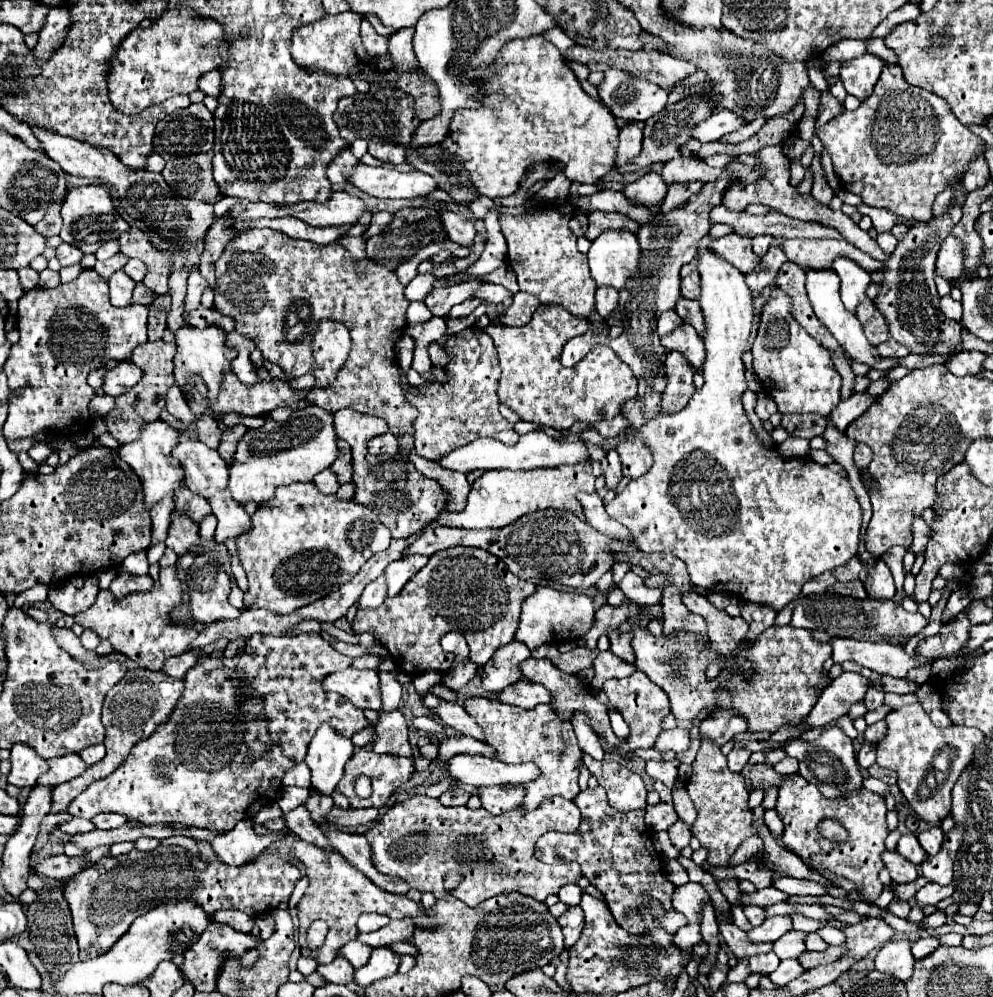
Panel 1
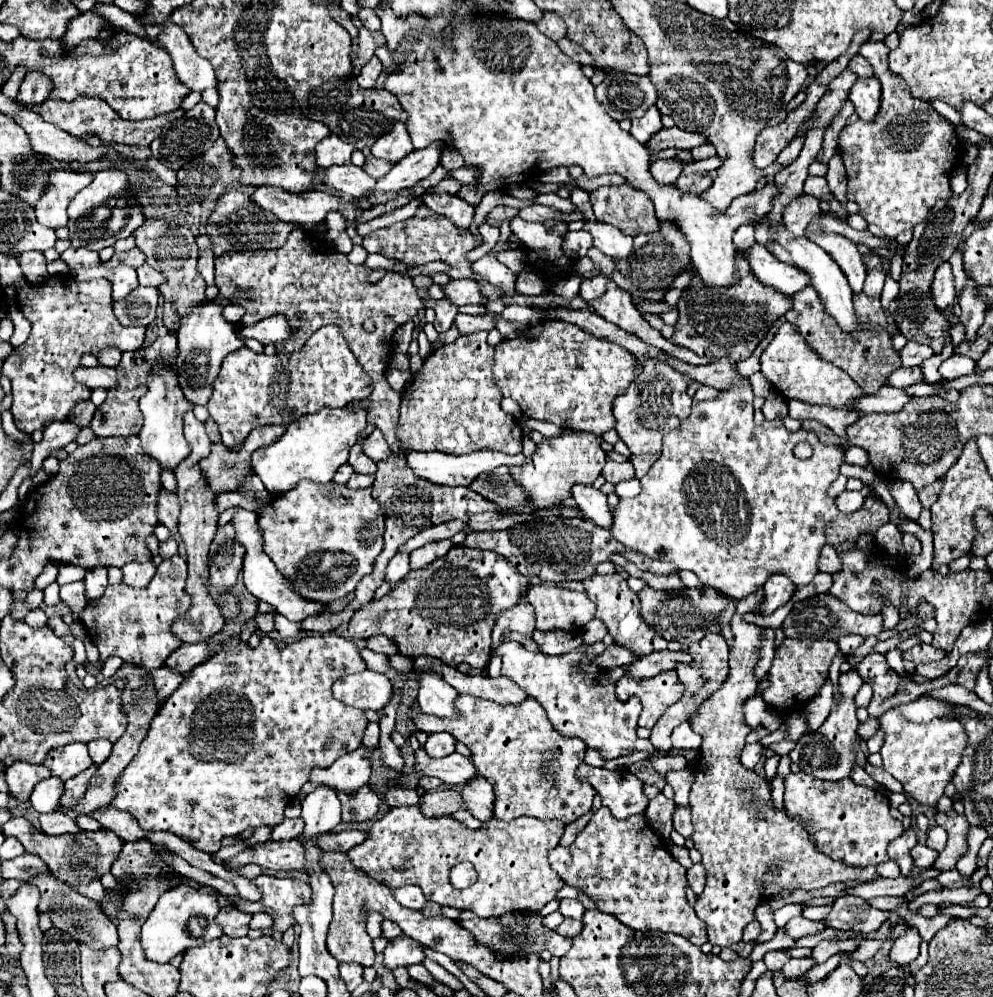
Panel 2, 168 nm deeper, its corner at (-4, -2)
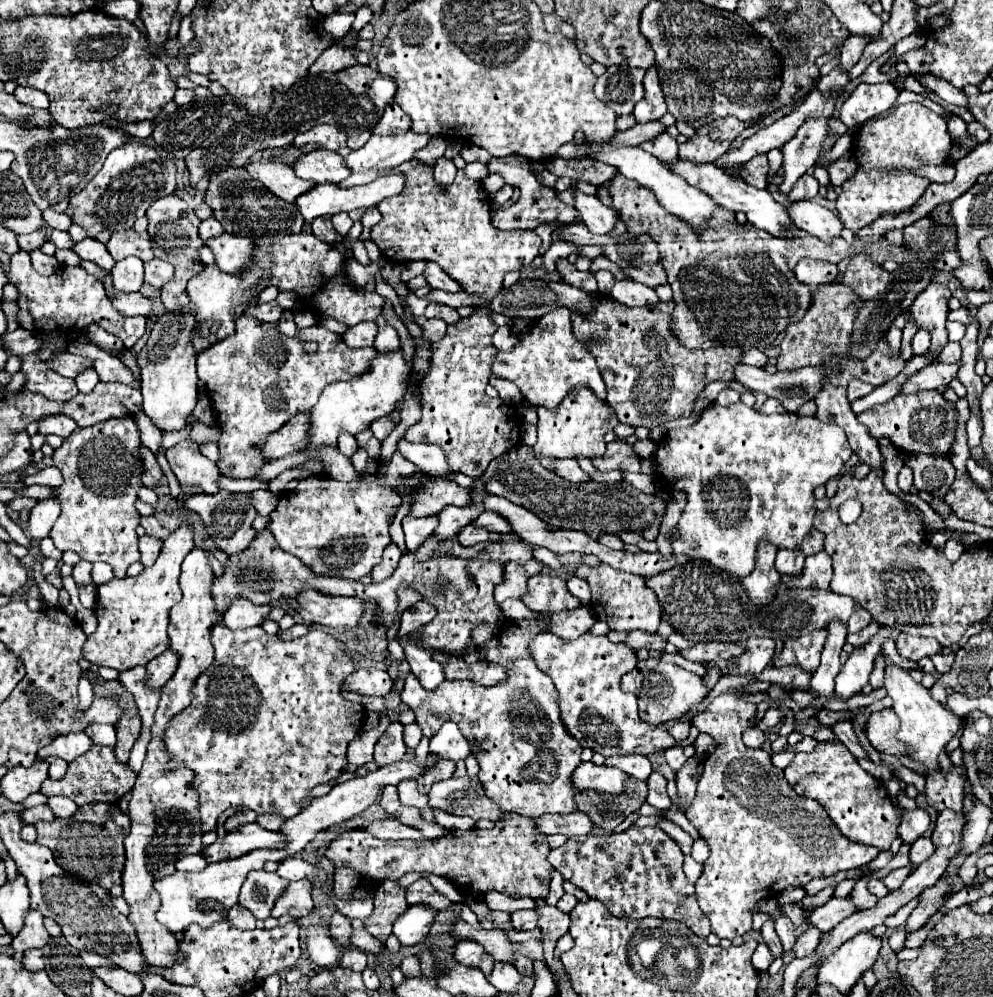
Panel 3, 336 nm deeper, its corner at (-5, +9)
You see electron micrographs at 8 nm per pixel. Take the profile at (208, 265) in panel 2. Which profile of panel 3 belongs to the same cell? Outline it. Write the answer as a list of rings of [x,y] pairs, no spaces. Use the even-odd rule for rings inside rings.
[[[208,217],[208,219],[202,221],[202,225],[200,225],[200,237],[204,241],[208,241],[210,237],[220,235],[220,233],[224,233],[224,229],[222,229],[222,225],[220,225],[220,221],[216,217]]]

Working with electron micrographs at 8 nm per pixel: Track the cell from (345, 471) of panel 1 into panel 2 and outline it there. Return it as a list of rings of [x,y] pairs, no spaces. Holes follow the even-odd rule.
[[[355,444],[349,452],[349,464],[353,466],[355,474],[373,474],[375,472],[375,462],[367,458],[367,454],[361,450],[361,444]]]

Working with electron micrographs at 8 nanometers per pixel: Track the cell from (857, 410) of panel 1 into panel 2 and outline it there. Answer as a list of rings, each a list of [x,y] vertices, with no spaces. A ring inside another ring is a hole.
[[[885,386],[885,388],[879,388],[875,396],[867,396],[867,394],[861,396],[859,402],[855,402],[855,410],[859,412],[859,416],[871,414],[871,412],[895,412],[895,410],[901,410],[907,400],[909,396],[901,388]]]

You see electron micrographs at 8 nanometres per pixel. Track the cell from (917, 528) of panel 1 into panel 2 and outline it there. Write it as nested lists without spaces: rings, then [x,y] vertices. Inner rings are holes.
[[[897,480],[897,482],[891,482],[889,484],[889,490],[891,490],[891,496],[893,496],[897,508],[907,518],[911,518],[911,520],[917,522],[919,520],[919,514],[921,514],[921,502],[919,502],[915,490],[911,488],[911,484]]]

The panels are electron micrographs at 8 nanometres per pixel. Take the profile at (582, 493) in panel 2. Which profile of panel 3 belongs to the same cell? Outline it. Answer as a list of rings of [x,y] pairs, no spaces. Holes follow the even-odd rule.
[[[574,459],[554,461],[552,469],[554,469],[554,473],[556,473],[558,477],[562,477],[562,479],[566,479],[566,481],[582,481],[582,483],[590,481],[590,479],[588,479],[588,473],[584,473]]]

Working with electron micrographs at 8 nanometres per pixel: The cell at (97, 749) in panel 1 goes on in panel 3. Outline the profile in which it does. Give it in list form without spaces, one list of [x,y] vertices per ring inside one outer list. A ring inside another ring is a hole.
[[[88,725],[88,729],[84,731],[96,745],[110,745],[114,747],[116,745],[116,731],[114,731],[114,725]]]

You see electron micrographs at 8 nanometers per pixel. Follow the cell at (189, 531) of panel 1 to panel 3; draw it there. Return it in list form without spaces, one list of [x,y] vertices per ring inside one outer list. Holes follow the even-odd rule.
[[[140,447],[140,457],[142,457],[142,483],[154,489],[162,479],[162,469],[148,447]]]

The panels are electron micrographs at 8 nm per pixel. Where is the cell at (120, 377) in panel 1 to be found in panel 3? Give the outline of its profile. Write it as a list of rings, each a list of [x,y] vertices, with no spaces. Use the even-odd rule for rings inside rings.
[[[60,353],[52,359],[52,369],[56,369],[56,373],[60,373],[62,377],[70,377],[74,379],[78,373],[82,373],[84,369],[92,367],[92,361],[86,357],[78,357],[72,353]]]

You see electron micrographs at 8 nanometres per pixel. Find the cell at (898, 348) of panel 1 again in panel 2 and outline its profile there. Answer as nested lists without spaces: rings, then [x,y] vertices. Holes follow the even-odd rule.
[[[907,342],[899,350],[899,358],[901,358],[903,366],[919,366],[923,360],[927,360],[931,356],[933,356],[931,348],[927,348],[925,344],[917,344],[917,342]]]

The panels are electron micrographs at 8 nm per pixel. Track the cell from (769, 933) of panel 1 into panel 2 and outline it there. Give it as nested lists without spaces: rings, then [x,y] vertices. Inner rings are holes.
[[[795,916],[795,918],[791,918],[781,930],[787,934],[787,936],[791,936],[793,940],[799,940],[799,938],[803,938],[803,936],[811,936],[811,934],[819,934],[821,930],[825,930],[827,926],[825,926],[825,922],[821,920],[821,922],[813,922],[813,920],[807,920],[807,918],[803,918],[803,916]]]

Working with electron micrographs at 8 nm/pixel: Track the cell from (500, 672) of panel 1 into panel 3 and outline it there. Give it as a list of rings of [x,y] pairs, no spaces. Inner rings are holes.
[[[538,561],[504,563],[504,581],[494,591],[496,603],[500,605],[502,601],[506,601],[510,597],[520,599],[522,593],[526,591],[526,579],[540,573],[540,571],[542,571],[542,563],[538,563]]]

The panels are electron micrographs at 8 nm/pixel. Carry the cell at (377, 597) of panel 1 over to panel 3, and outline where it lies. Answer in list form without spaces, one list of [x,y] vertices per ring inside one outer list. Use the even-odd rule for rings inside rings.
[[[406,515],[402,519],[402,527],[404,527],[404,533],[406,533],[408,551],[418,549],[422,545],[422,541],[434,533],[436,525],[438,525],[438,515],[428,515],[428,517]]]

